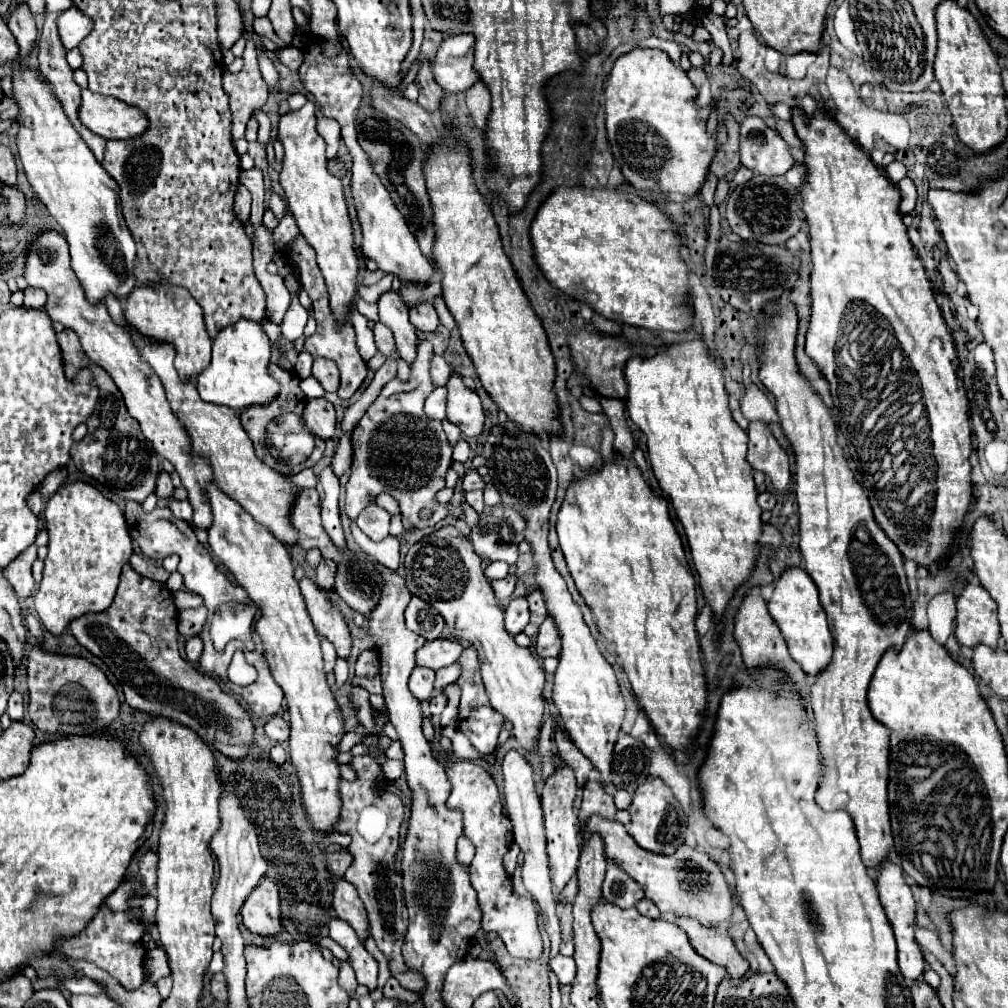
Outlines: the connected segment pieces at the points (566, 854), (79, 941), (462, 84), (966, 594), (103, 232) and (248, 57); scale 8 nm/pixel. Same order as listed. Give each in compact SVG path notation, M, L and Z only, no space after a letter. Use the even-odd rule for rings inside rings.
M563 765L561 769L555 769L553 775L545 781L541 805L545 815L545 831L547 831L547 853L549 853L549 867L551 867L551 881L553 891L559 897L565 883L575 875L577 861L579 861L579 839L577 839L577 813L573 809L573 801L579 787L575 781L575 773L571 767Z
M103 903L99 913L87 925L87 929L83 929L81 935L77 935L75 939L63 941L57 949L63 951L67 957L91 961L99 969L105 969L107 973L111 973L127 991L133 991L145 981L145 975L143 975L145 951L133 947L133 943L141 941L141 937L143 937L143 929L141 929L139 919L135 915L111 913Z
M459 33L441 43L433 61L435 81L451 93L467 91L479 81L479 73L473 69L475 37L471 33Z
M965 583L955 605L955 635L959 645L975 647L977 643L985 643L995 649L999 641L999 621L991 595L977 583Z
M15 69L11 85L13 101L19 105L19 157L35 195L63 229L71 251L71 269L81 281L89 301L103 301L107 293L125 299L137 285L137 279L133 275L135 241L117 207L119 185L115 185L115 179L79 137L59 105L59 99L51 93L51 85L43 81L43 75L37 69Z
M247 41L243 61L245 67L237 75L223 73L223 89L229 95L229 107L233 113L233 121L231 121L233 141L245 137L245 125L253 109L261 109L269 95L269 87L263 81L257 65L257 49L253 41Z

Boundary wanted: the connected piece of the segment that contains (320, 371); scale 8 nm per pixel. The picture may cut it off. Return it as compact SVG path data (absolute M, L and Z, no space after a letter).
M317 359L313 361L313 377L321 383L327 395L337 395L339 391L339 369L333 361Z

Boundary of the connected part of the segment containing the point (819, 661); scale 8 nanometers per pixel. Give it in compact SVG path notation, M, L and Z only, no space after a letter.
M797 565L783 569L781 577L773 585L773 595L767 603L767 607L787 641L791 657L803 667L805 673L817 675L831 661L833 637L831 637L831 631L827 625L825 611L819 603L817 585L811 581L809 573Z

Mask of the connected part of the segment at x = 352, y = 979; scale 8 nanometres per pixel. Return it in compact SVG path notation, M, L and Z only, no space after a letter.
M339 961L341 966L339 968L338 983L352 997L355 995L358 986L355 973L350 963Z

